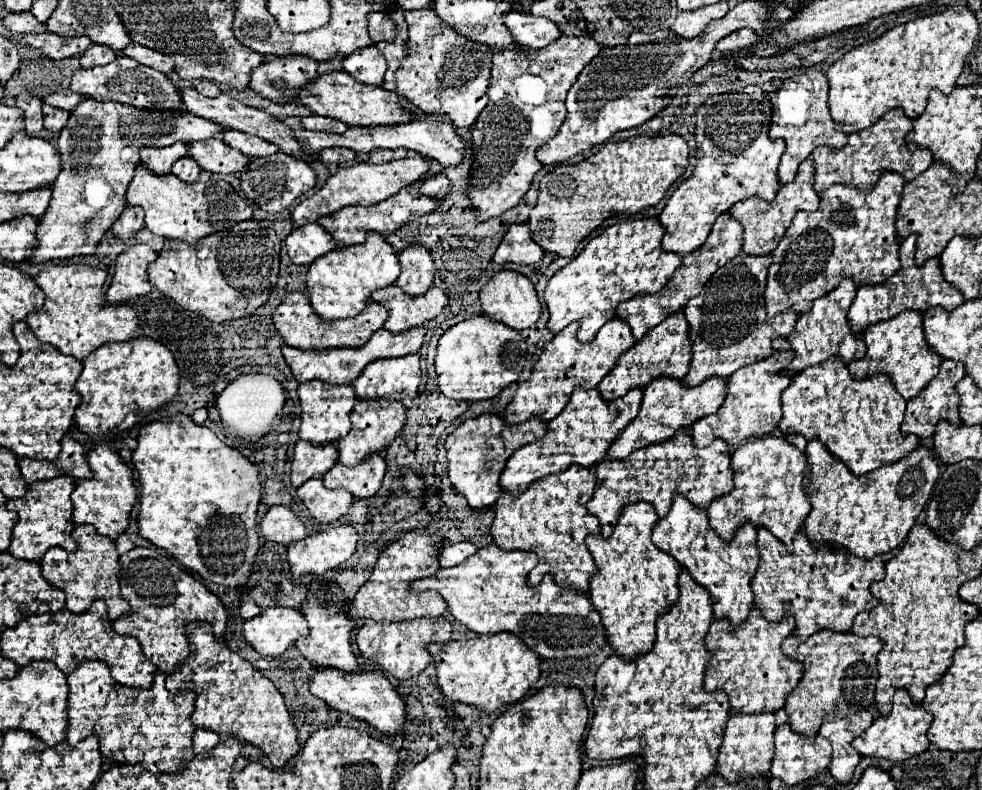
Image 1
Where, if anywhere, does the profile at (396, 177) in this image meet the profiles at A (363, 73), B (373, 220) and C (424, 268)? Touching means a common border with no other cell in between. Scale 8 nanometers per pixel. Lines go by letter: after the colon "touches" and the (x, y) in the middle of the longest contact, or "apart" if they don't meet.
A: apart
B: touches (362, 205)
C: apart

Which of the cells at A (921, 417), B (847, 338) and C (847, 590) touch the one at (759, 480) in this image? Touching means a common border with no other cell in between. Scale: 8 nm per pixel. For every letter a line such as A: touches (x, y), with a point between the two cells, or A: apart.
A: apart
B: apart
C: touches (778, 538)

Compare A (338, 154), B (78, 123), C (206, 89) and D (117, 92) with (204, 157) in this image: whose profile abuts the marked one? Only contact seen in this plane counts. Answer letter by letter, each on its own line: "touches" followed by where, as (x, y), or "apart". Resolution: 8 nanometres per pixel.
A: apart
B: touches (203, 140)
C: apart
D: apart

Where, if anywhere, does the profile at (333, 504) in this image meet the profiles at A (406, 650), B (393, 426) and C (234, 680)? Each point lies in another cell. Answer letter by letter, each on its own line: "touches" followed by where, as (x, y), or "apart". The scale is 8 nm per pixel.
A: apart
B: apart
C: apart

